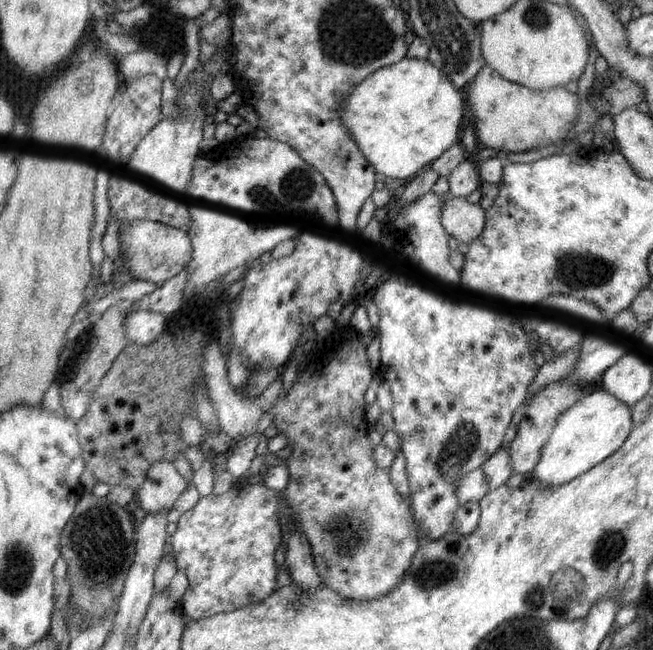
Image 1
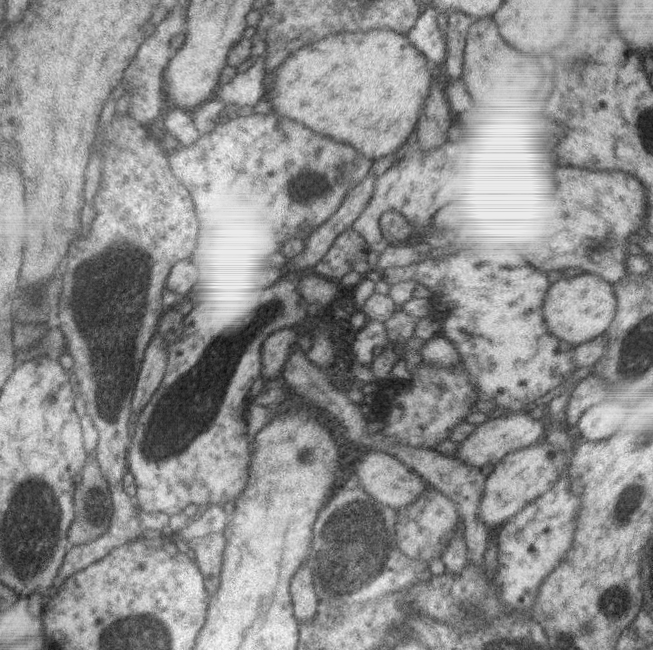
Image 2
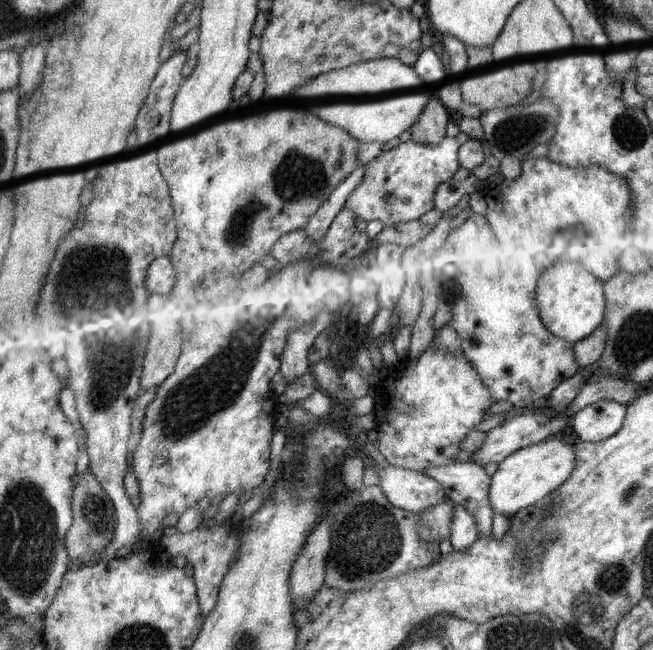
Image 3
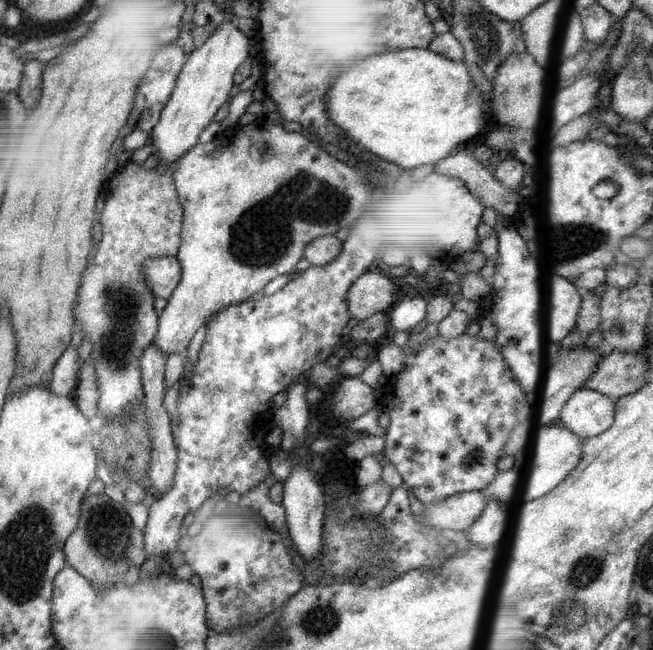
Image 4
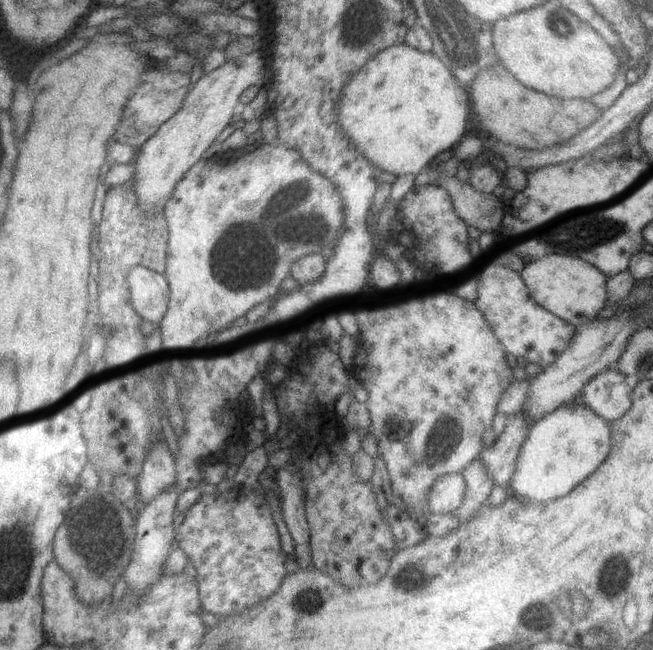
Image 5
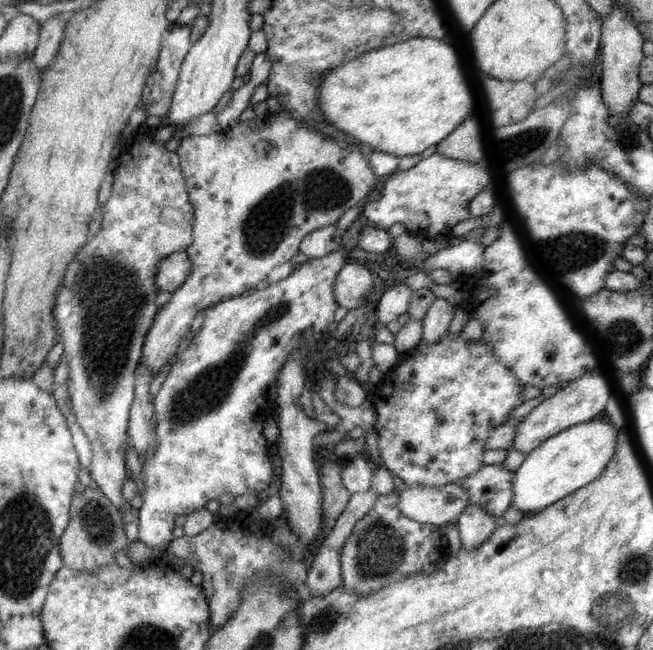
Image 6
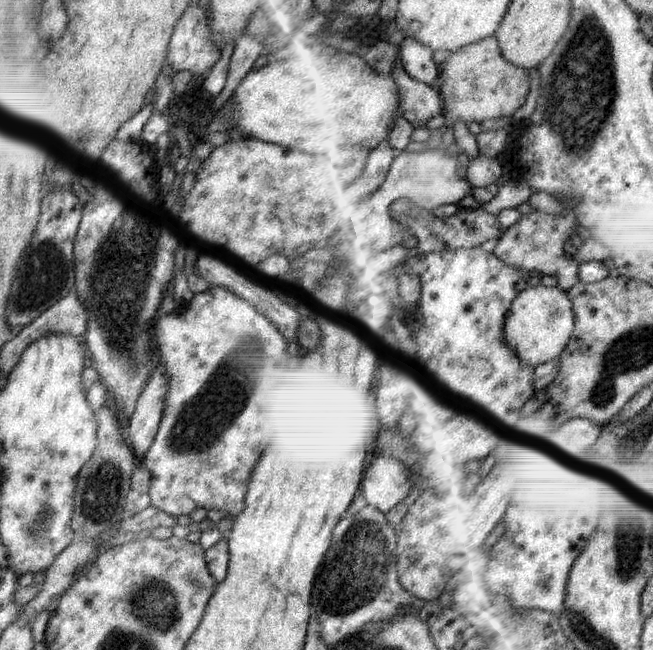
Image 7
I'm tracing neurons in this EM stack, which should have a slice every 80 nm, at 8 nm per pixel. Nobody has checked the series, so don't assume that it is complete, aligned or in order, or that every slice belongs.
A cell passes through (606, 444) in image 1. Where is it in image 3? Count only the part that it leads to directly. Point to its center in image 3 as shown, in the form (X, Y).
(534, 472)

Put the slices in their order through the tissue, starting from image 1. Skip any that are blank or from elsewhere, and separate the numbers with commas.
1, 5, 4, 6, 3, 2, 7

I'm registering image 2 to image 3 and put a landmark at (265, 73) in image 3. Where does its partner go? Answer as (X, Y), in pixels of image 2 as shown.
(261, 49)

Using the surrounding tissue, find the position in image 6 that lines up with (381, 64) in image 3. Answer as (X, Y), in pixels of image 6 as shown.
(404, 44)

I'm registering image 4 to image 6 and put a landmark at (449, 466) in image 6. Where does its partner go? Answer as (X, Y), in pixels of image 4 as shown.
(455, 470)

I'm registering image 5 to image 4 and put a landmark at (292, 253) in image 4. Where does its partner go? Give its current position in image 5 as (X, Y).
(272, 271)

